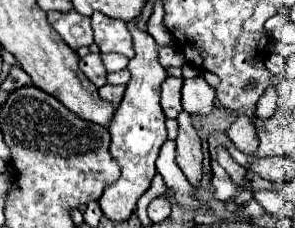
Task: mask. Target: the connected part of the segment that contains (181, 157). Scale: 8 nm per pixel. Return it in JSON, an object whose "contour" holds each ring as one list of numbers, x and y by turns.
{"contour":[[181,110,177,116,179,134,177,134,177,164,191,184,197,184,201,178,201,140,197,130,191,124,191,114]]}

